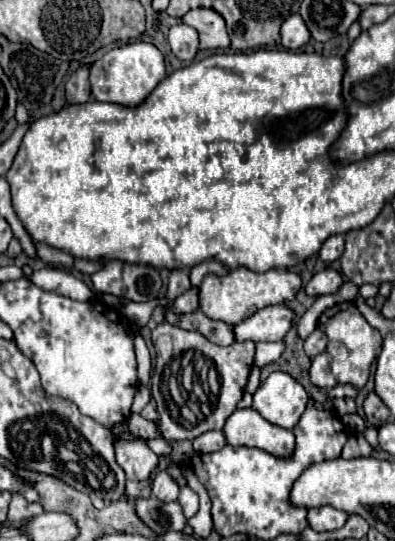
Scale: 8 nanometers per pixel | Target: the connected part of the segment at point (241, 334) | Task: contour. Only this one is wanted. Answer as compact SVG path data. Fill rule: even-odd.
M271 305L259 309L249 319L231 325L237 343L243 341L279 341L279 335L291 327L291 309L285 305Z

